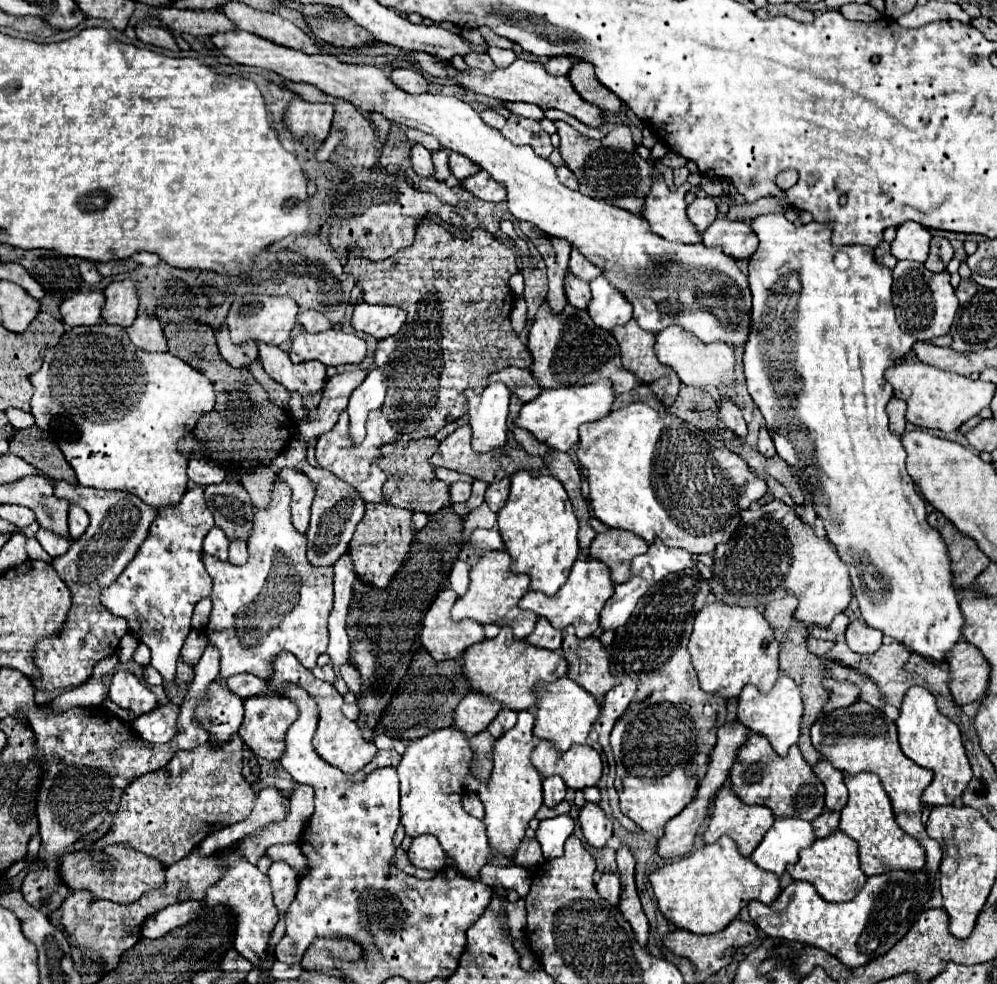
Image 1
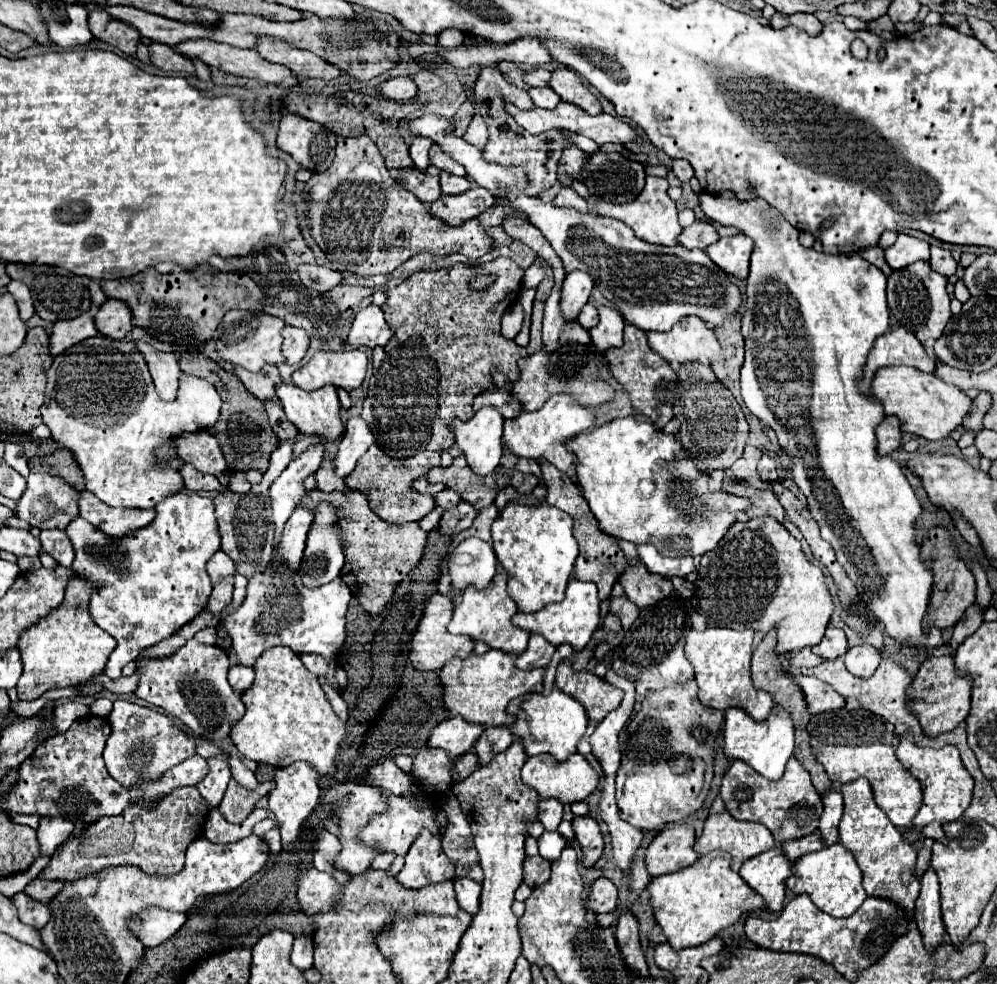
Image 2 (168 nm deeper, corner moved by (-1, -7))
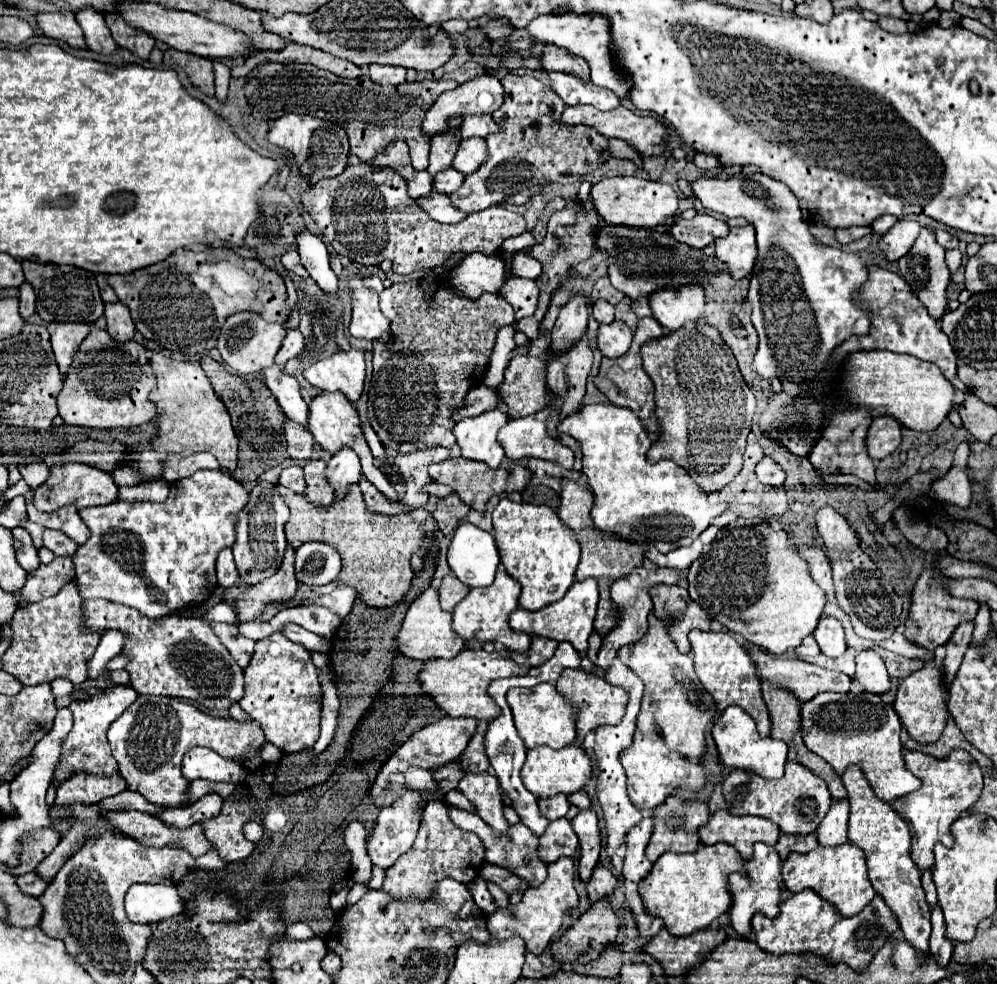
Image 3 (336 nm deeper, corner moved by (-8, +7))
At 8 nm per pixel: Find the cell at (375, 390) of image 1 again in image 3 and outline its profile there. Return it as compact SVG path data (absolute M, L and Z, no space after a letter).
M341 448L341 452L337 452L327 462L327 470L325 470L325 476L333 484L333 488L335 488L333 494L337 498L345 496L349 484L359 482L359 474L361 474L359 456L351 448Z

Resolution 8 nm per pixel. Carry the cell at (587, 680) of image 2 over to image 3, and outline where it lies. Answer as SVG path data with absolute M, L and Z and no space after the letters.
M567 668L561 678L557 680L557 690L571 700L577 708L579 708L579 716L577 716L577 738L581 740L589 730L601 726L601 724L619 724L623 714L625 714L625 706L627 706L627 692L621 686L611 686L609 682L605 682L601 676L585 672L581 668Z

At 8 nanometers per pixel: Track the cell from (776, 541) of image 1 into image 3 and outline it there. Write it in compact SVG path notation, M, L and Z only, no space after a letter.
M743 518L733 520L721 528L715 540L703 546L701 556L691 564L689 574L689 596L701 604L701 608L731 632L741 634L747 642L757 644L771 654L783 654L787 648L795 648L805 636L813 634L825 608L825 592L811 578L809 562L789 546L785 530L771 528L767 522L745 524Z

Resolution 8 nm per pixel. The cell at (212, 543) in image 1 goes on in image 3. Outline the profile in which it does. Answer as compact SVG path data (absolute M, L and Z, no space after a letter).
M223 548L217 558L217 580L223 590L229 590L237 582L237 566L231 554L231 548Z

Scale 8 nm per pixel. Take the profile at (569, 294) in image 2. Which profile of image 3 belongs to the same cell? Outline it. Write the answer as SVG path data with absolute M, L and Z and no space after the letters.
M577 292L565 306L561 306L557 322L551 330L551 350L565 352L565 348L571 348L571 344L575 344L575 340L579 340L587 330L587 316L587 296Z

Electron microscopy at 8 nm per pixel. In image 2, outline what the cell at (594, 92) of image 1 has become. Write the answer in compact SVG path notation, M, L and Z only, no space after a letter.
M560 68L552 72L550 78L550 88L564 100L570 102L578 108L582 108L584 112L596 116L602 112L598 98L588 90L586 82L570 68Z

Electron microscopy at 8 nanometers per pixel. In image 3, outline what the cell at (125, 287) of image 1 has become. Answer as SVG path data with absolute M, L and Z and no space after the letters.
M107 302L105 304L105 318L107 318L107 332L113 340L131 340L135 334L135 324L129 316L129 308L121 302Z

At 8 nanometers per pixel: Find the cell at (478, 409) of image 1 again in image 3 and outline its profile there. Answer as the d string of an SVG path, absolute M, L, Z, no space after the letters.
M495 408L483 412L481 416L457 422L453 434L461 446L461 456L485 462L489 468L497 468L505 456L501 444L497 442L497 432L507 424L507 420L509 416L503 410Z

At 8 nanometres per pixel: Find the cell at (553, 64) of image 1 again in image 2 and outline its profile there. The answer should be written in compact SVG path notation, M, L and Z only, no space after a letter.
M534 68L534 70L526 72L522 78L524 78L526 86L548 86L548 82L550 82L550 70L546 70L546 68Z

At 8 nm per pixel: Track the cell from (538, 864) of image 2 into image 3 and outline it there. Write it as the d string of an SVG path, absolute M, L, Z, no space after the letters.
M447 806L447 808L449 808L449 816L451 816L453 824L457 824L465 832L475 832L481 838L481 842L485 846L485 860L489 864L497 864L497 866L503 866L503 868L511 868L513 874L525 878L531 886L539 886L545 880L545 876L547 876L547 862L543 862L539 858L539 836L535 836L533 832L529 832L527 826L515 824L515 826L511 826L511 830L507 834L501 834L499 836L475 812L461 810L457 806Z

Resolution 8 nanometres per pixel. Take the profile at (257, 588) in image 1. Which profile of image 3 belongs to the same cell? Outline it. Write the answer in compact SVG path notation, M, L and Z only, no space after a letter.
M299 584L297 596L293 600L277 604L277 608L287 608L287 606L323 606L323 608L329 608L331 612L335 612L337 616L345 618L351 612L351 608L353 608L355 598L357 598L355 590L349 588L347 584L337 584L337 588L331 594L323 594L323 596L315 594L307 584Z

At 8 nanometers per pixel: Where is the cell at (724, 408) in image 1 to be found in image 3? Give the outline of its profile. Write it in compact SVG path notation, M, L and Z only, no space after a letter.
M685 324L673 334L653 340L641 348L643 368L655 384L655 404L661 422L661 436L649 450L647 460L659 462L663 458L673 460L691 472L703 492L715 492L725 488L741 470L743 450L751 432L751 422L757 410L757 400L745 384L733 352L725 346L719 332L709 324Z

